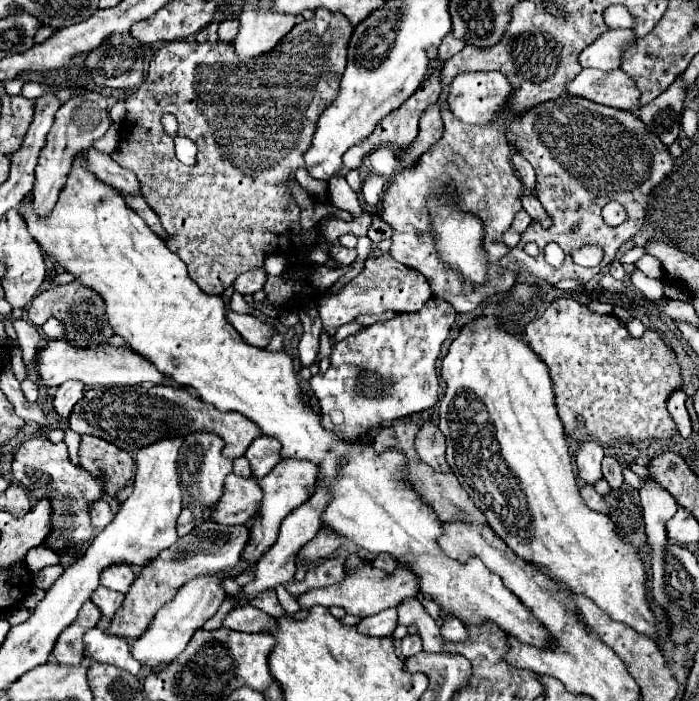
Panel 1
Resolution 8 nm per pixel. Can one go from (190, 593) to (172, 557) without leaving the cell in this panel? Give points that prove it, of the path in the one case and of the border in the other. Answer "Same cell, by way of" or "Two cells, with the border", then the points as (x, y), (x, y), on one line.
Two cells, with the border (130, 641), (136, 640), (147, 631), (158, 611), (163, 609), (164, 605), (171, 602), (187, 582), (198, 577), (212, 577), (235, 571)

